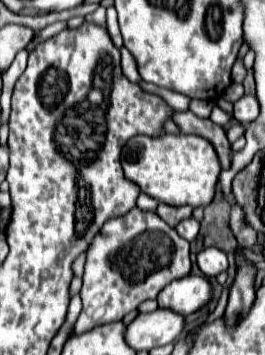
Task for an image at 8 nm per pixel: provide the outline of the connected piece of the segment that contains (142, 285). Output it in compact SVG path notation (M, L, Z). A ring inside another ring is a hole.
M133 207L121 217L109 219L87 247L83 273L83 311L73 333L89 331L97 325L121 321L123 315L137 309L139 303L155 299L157 293L171 283L189 275L189 241L177 235L157 213Z

